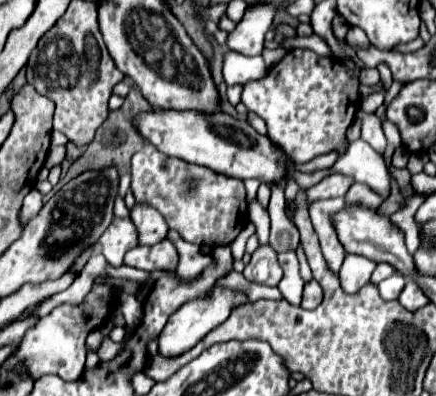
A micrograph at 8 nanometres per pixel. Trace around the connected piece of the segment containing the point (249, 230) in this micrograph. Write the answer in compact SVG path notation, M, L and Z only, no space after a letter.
M248 222L246 227L241 230L237 238L230 244L233 259L241 260L245 253L245 245L248 238L255 233L255 226Z

